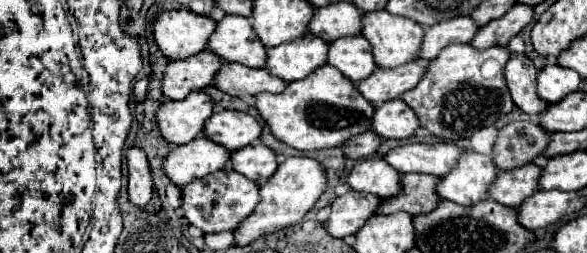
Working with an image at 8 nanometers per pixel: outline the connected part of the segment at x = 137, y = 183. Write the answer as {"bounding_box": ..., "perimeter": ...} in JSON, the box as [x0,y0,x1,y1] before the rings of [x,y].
{"bounding_box":[127,147,153,207],"perimeter":[[[139,147],[129,149],[127,169],[129,169],[129,185],[127,185],[129,201],[137,207],[145,207],[153,193],[153,181],[151,181],[149,161],[147,161],[143,149],[139,149]]]}

